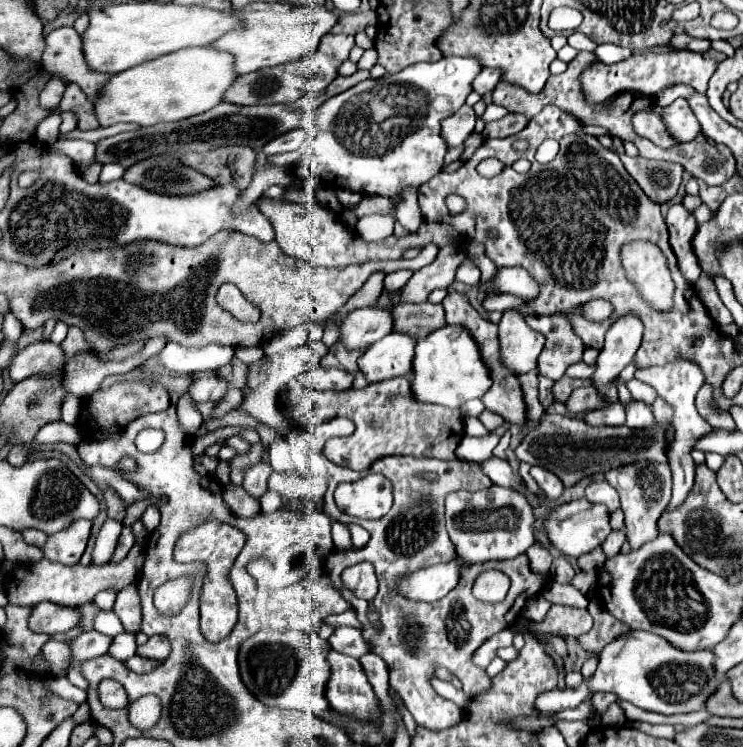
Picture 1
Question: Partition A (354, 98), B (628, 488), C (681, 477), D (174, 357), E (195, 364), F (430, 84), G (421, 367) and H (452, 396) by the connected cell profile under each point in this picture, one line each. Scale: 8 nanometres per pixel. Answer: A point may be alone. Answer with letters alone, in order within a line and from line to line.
A F
B
C
D E
G H

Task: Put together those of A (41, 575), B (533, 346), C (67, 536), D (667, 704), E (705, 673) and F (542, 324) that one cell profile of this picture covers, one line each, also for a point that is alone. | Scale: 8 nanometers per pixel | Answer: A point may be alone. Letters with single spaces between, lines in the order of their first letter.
A
B
C
D E
F

